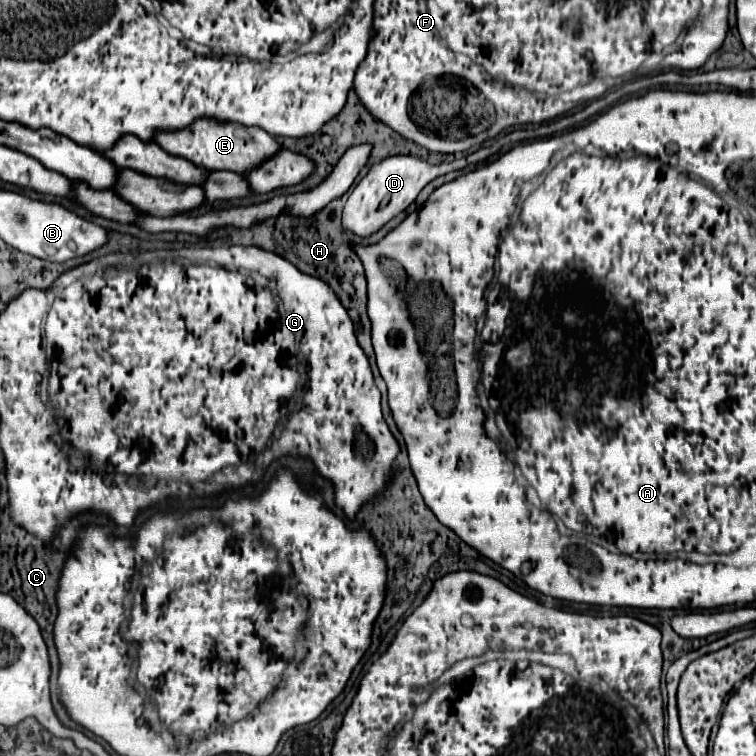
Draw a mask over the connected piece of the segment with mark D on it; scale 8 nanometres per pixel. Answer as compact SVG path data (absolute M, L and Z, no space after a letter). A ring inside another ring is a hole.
M490 147L480 149L478 153L458 159L454 163L442 163L442 165L430 165L422 159L416 157L408 157L408 155L394 155L394 157L386 157L380 163L374 163L368 173L360 179L360 183L354 187L354 191L350 193L346 205L344 205L344 213L342 213L342 225L356 233L356 235L370 235L374 231L378 231L382 225L386 225L392 217L396 217L398 213L402 213L416 197L418 193L436 177L446 175L450 171L456 169L466 169L468 165L474 165L480 161L480 157L490 157Z

